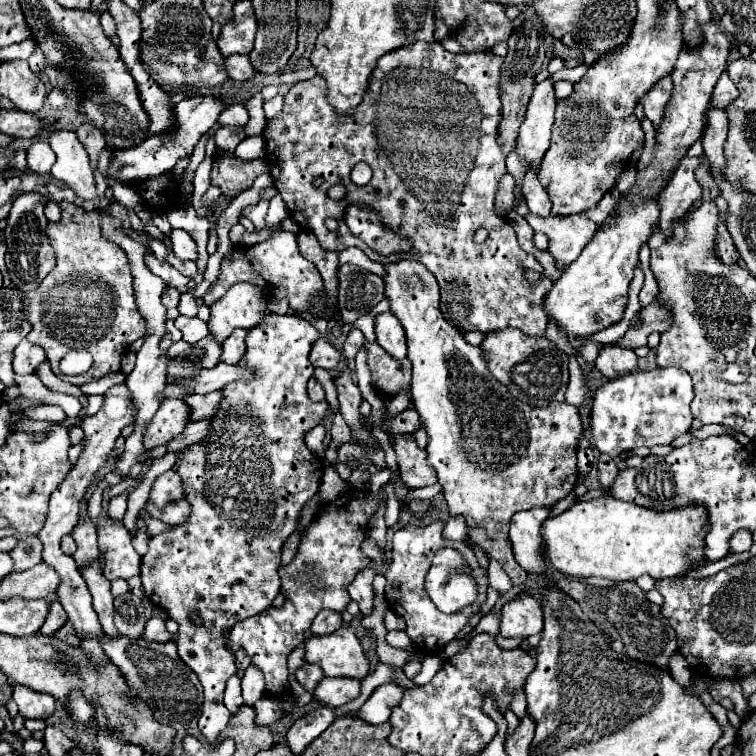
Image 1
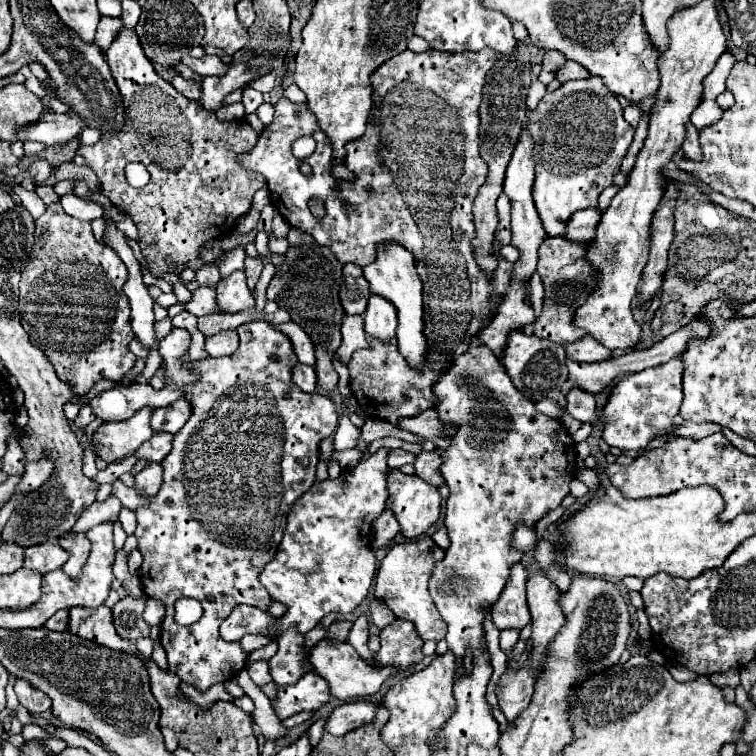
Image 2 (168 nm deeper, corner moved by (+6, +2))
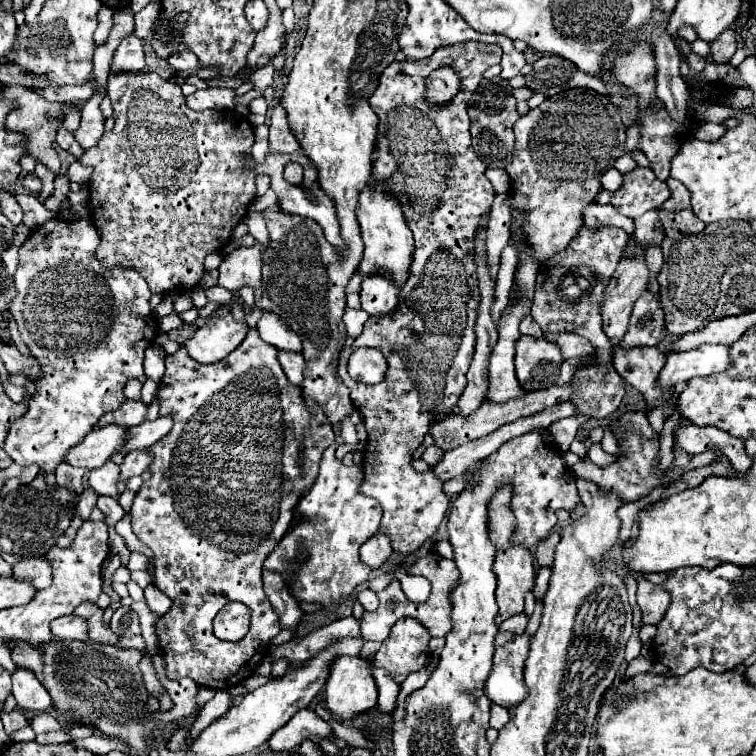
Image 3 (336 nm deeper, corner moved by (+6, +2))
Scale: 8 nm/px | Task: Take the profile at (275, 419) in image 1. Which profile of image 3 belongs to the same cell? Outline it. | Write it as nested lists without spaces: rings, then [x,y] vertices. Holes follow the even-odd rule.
[[[256,328],[248,330],[244,342],[230,356],[226,356],[226,360],[220,360],[214,364],[196,362],[194,358],[190,358],[190,354],[184,346],[180,346],[174,354],[168,354],[166,356],[166,372],[164,372],[164,378],[158,388],[158,402],[160,402],[160,414],[170,414],[170,412],[174,414],[174,428],[170,430],[168,436],[164,436],[162,440],[158,440],[150,448],[150,452],[154,454],[154,462],[150,466],[152,478],[150,478],[150,484],[142,484],[142,488],[138,490],[134,504],[132,504],[132,530],[138,536],[138,540],[154,552],[154,586],[172,600],[172,610],[168,610],[156,624],[156,636],[158,636],[160,650],[166,658],[166,674],[170,680],[178,680],[178,678],[188,676],[200,686],[206,686],[212,690],[228,690],[228,688],[244,682],[246,678],[250,678],[256,672],[258,664],[266,658],[266,652],[270,648],[268,646],[270,640],[280,632],[278,614],[272,608],[272,604],[264,592],[264,586],[262,586],[262,562],[276,548],[276,544],[282,540],[282,536],[290,528],[292,518],[294,518],[294,506],[298,504],[300,496],[304,492],[308,492],[310,486],[314,484],[314,480],[318,476],[318,464],[320,464],[322,452],[334,442],[336,434],[334,434],[332,424],[328,422],[324,410],[318,408],[318,404],[314,404],[314,414],[308,410],[308,404],[302,398],[302,388],[292,386],[286,380],[282,366],[278,364],[278,348],[274,348],[272,344],[264,344],[264,340],[258,336]],[[232,600],[242,602],[252,610],[252,626],[250,626],[250,632],[242,640],[224,642],[214,636],[212,622],[214,622],[216,614]]]

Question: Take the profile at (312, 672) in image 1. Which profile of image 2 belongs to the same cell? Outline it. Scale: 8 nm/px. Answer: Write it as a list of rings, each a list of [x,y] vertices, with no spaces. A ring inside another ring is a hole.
[[[288,628],[288,632],[278,636],[278,646],[278,652],[268,660],[270,676],[278,686],[296,684],[304,674],[304,636]]]

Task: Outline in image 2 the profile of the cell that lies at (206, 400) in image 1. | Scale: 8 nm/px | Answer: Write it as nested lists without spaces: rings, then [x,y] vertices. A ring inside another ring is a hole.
[[[184,398],[176,400],[166,408],[154,410],[154,416],[150,416],[150,424],[152,424],[152,428],[156,428],[156,432],[174,434],[186,424],[186,420],[190,418],[190,410],[192,408]]]

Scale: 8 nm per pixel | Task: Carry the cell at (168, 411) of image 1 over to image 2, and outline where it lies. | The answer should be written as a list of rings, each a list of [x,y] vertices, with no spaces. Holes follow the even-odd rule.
[[[142,408],[130,420],[104,422],[92,434],[92,452],[108,464],[136,452],[140,444],[154,436],[154,430],[150,428],[150,414],[152,408]]]

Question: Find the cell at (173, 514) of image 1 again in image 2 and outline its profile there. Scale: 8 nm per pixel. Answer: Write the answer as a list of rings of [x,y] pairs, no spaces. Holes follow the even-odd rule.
[[[120,480],[112,482],[112,496],[116,496],[116,498],[120,500],[120,504],[122,504],[124,508],[130,508],[130,510],[136,510],[140,504],[144,504],[144,502],[148,500],[148,498],[140,496],[140,494],[136,492],[136,488],[124,486]]]

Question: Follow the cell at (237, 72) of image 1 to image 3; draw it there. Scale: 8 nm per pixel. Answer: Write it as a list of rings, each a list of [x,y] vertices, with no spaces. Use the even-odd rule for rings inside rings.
[[[172,52],[170,58],[168,58],[168,64],[174,70],[186,70],[186,72],[192,72],[192,70],[200,68],[200,62],[192,52]]]

